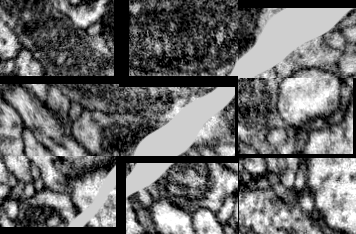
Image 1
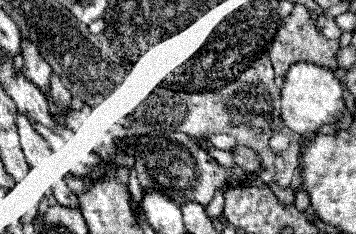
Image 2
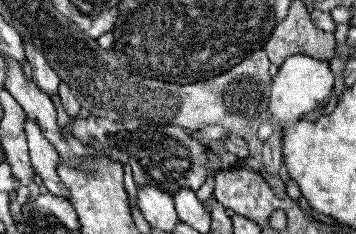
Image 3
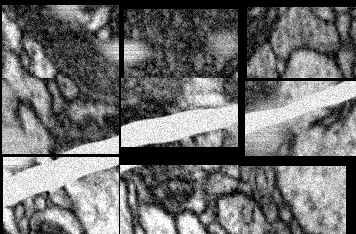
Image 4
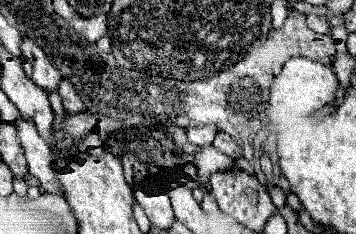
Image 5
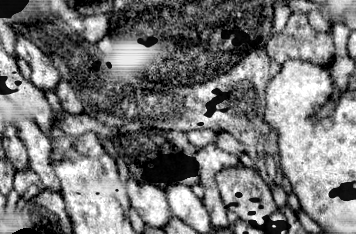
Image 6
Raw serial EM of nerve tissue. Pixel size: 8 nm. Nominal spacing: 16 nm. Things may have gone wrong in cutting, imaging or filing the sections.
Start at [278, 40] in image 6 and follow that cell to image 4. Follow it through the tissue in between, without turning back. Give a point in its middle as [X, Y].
[298, 28]

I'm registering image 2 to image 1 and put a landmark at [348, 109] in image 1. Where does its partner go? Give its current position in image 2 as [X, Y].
[355, 117]

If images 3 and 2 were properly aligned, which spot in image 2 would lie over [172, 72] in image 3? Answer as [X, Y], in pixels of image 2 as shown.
[180, 81]

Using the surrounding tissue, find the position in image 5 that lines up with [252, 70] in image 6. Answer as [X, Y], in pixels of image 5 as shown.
[254, 67]

